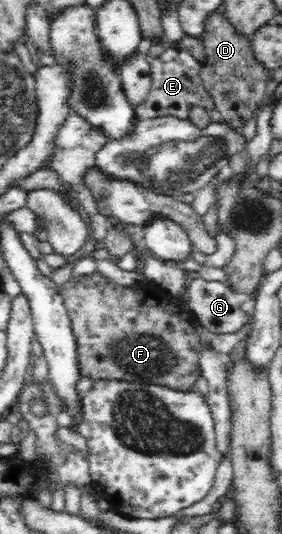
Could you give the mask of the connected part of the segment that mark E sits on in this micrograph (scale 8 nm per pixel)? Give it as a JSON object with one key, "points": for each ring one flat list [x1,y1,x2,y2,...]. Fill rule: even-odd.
{"points":[[173,46,155,57,149,67,152,87,145,102,134,108,137,117,143,119,170,115,187,119,193,106,200,106,205,110,215,107,213,97,202,79,202,65,190,51]]}

